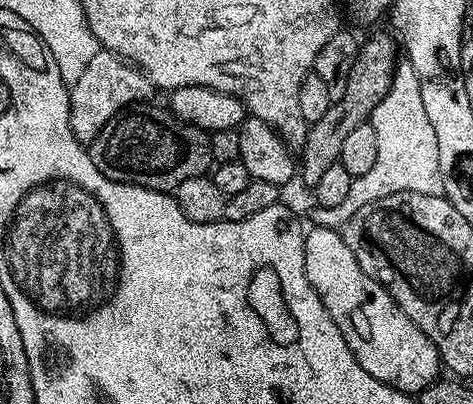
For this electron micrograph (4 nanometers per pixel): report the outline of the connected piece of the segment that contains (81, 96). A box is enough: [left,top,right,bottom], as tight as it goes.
[70,48,157,143]

